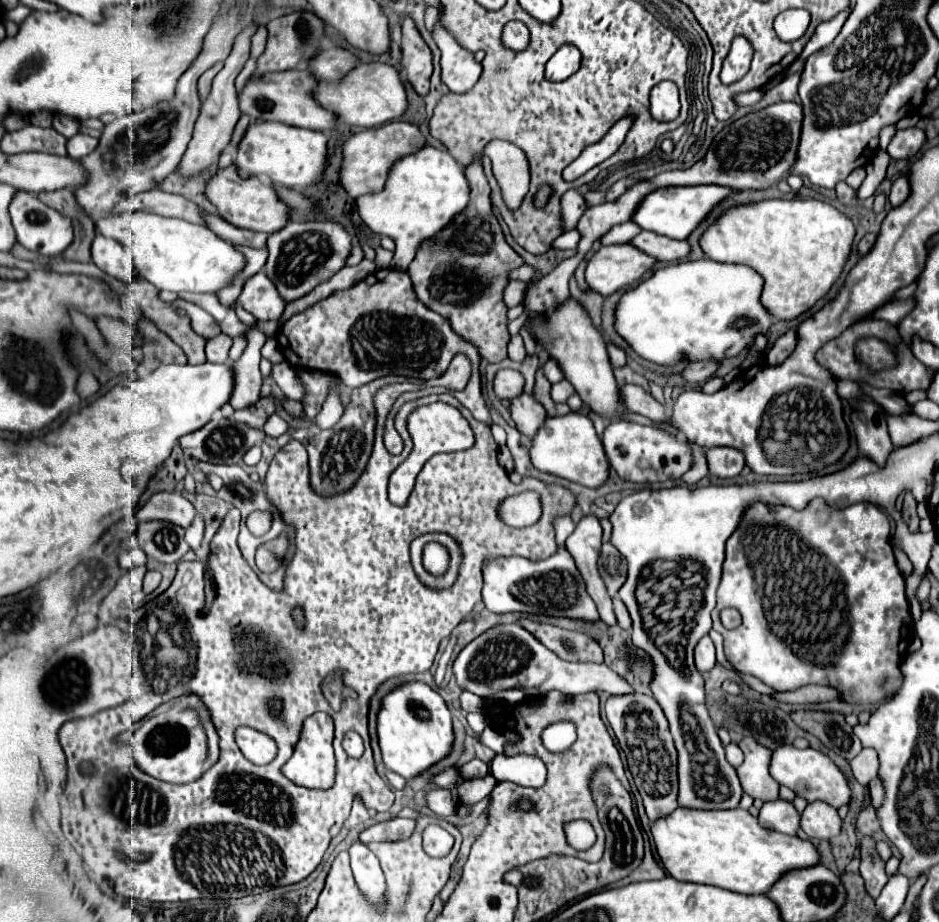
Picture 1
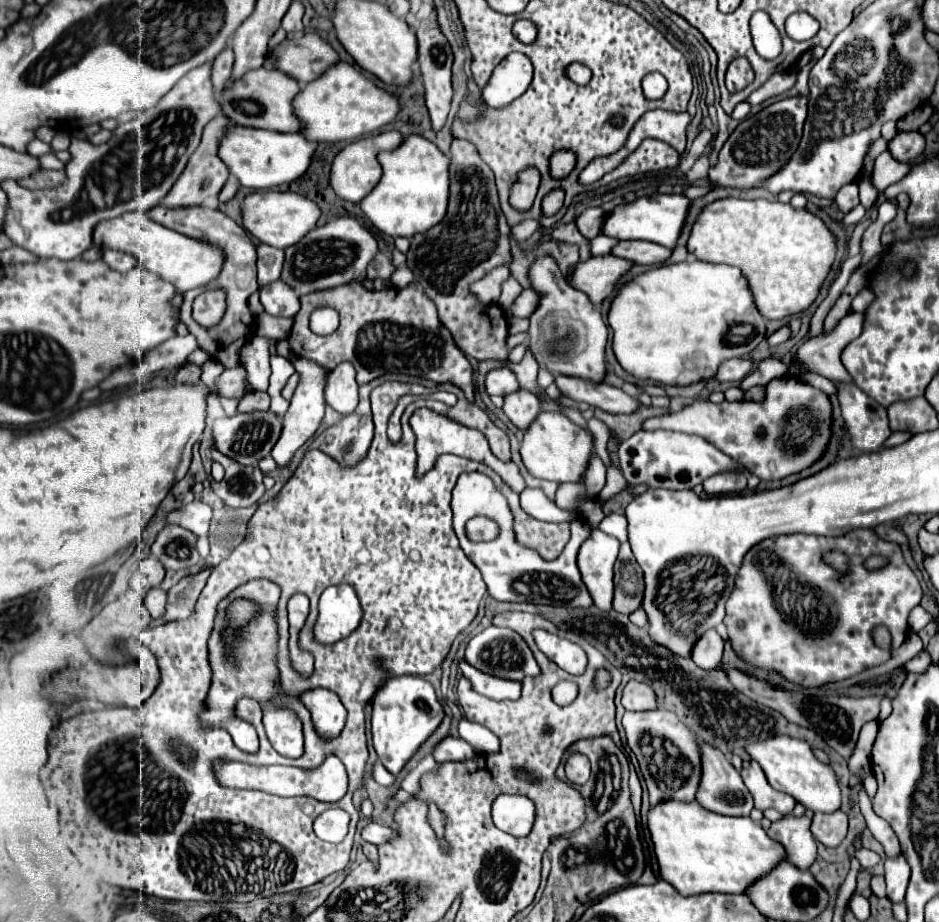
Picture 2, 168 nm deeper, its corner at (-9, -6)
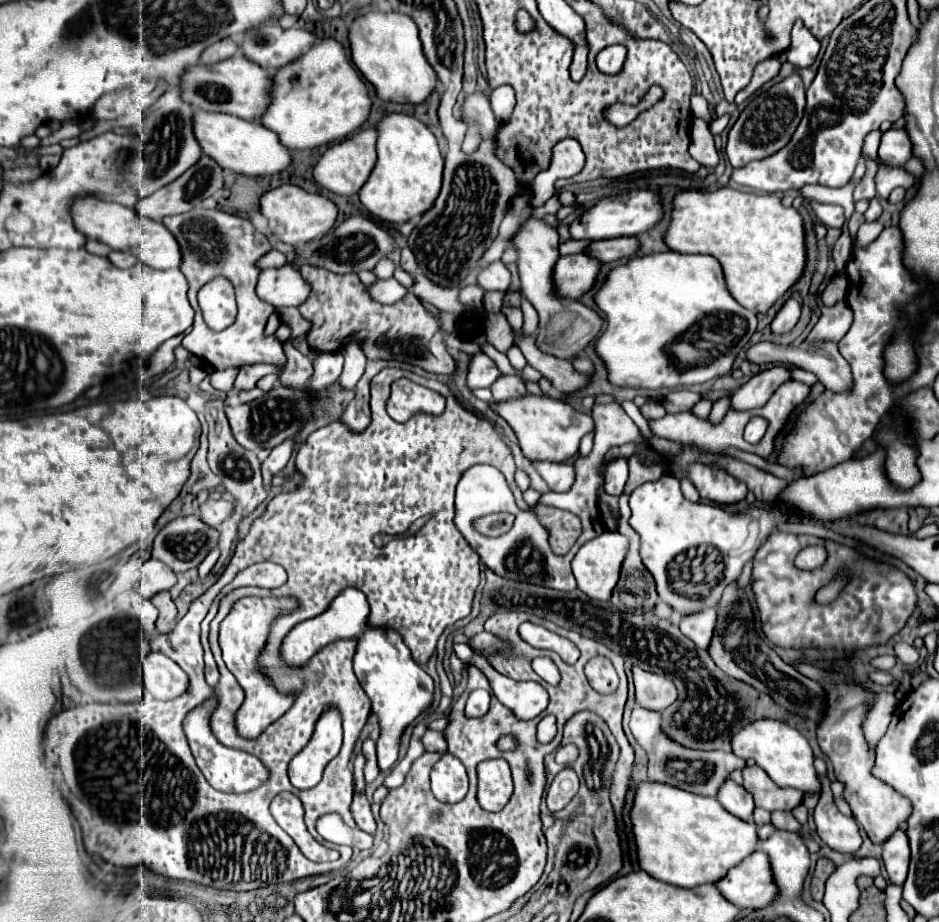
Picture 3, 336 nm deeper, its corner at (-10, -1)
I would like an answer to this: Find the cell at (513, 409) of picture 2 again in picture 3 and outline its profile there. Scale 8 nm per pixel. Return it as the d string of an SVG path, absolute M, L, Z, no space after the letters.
M501 374L491 384L491 394L493 402L503 402L505 398L517 398L521 394L527 394L527 388L517 374Z

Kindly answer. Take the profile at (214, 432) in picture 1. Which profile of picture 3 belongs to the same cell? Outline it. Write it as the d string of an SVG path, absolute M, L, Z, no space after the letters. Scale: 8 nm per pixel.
M277 384L273 390L265 392L265 396L249 402L249 404L239 404L239 406L225 406L225 414L229 418L233 436L241 446L247 450L259 452L263 448L275 448L279 446L285 438L293 436L297 430L303 430L313 418L315 418L315 408L321 404L321 400L327 396L327 390L323 390L321 396L313 396L307 386L301 388L287 388Z

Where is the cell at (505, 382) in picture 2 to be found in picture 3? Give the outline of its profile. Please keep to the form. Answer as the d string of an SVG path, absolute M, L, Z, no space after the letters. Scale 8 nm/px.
M473 354L469 360L469 368L467 368L467 386L471 390L475 388L489 388L495 378L499 378L499 370L495 366L495 362L485 356L485 354Z

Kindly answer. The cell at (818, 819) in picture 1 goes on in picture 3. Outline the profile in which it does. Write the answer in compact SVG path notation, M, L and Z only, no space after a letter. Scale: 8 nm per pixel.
M819 775L819 780L822 783L822 794L815 808L817 834L831 850L853 856L861 848L861 842L863 842L859 834L859 826L853 816L843 816L833 804L831 782L827 776Z

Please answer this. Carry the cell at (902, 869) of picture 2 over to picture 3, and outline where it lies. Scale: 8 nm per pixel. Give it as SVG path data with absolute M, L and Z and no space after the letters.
M897 830L889 842L883 846L883 858L887 864L887 872L893 884L903 886L909 868L909 838L905 830Z

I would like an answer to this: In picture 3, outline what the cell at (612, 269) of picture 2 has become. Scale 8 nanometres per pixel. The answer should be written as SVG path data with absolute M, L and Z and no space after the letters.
M573 254L573 256L561 256L555 262L553 268L553 286L555 286L555 294L557 298L567 298L567 300L575 300L579 296L583 296L587 290L593 288L597 272L599 272L601 262L597 262L595 258L587 258L587 254Z

